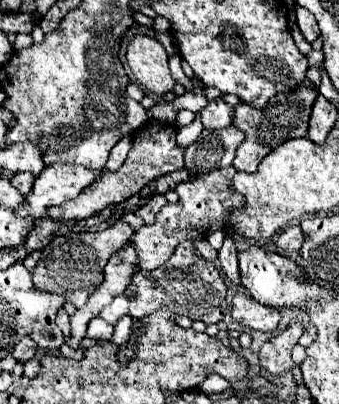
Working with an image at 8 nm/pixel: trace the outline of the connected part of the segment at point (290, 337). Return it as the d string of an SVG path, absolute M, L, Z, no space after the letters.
M294 317L290 321L290 325L274 335L268 343L262 345L258 357L260 357L260 365L266 369L266 371L276 371L276 373L286 373L286 371L294 371L294 381L298 385L304 385L302 381L302 373L300 373L300 367L292 361L290 357L290 351L292 347L298 343L300 335L304 333L304 325L298 317Z

